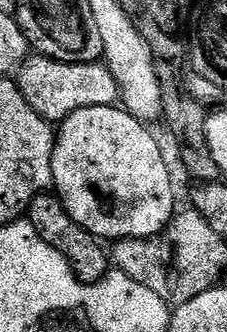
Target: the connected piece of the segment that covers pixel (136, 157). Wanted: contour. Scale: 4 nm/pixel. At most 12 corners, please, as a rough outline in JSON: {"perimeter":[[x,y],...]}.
{"perimeter":[[61,120],[52,187],[79,228],[150,239],[175,213],[147,124]]}

